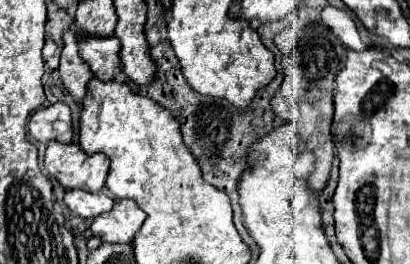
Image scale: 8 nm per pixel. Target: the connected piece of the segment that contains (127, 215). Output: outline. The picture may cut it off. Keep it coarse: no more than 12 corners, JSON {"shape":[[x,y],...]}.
{"shape":[[115,199],[95,217],[101,241],[131,241],[143,223],[133,199]]}

